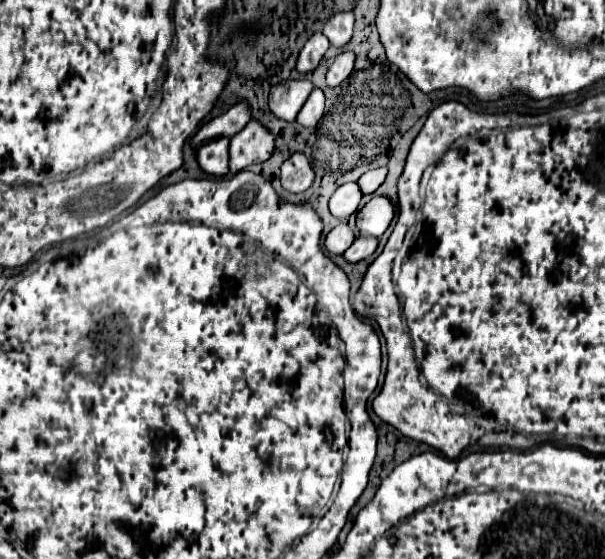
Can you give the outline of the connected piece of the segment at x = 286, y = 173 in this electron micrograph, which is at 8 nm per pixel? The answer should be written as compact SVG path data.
M294 153L288 161L284 161L280 181L282 181L282 187L290 193L306 191L314 181L314 171L310 161L302 153Z

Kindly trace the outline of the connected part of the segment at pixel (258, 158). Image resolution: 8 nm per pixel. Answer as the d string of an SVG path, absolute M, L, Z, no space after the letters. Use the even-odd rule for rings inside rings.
M250 121L230 139L230 173L238 173L254 163L264 163L272 151L274 137L258 121Z

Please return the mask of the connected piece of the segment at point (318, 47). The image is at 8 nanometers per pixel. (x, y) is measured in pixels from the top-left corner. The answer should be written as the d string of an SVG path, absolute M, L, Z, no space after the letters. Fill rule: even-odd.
M314 33L298 55L298 63L296 63L298 73L306 75L306 73L314 71L318 67L320 59L324 57L324 53L328 51L328 47L330 47L330 41L322 33Z

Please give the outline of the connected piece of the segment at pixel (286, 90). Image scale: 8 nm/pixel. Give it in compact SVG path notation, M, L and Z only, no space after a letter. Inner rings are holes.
M288 79L270 91L270 109L282 121L296 121L298 111L306 103L314 85L306 79Z

